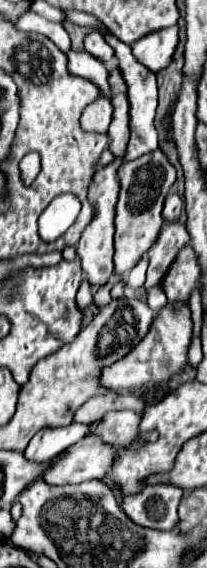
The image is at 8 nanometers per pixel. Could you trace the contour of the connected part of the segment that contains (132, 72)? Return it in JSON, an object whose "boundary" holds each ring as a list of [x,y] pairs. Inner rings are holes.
{"boundary":[[[97,28],[99,34],[105,38],[105,42],[115,50],[115,56],[119,60],[119,68],[123,72],[123,78],[127,82],[127,96],[129,96],[129,128],[131,128],[131,140],[129,140],[129,146],[127,146],[127,160],[133,160],[133,158],[139,158],[143,154],[149,154],[149,152],[155,152],[159,148],[157,144],[157,128],[153,124],[155,120],[155,110],[157,110],[157,82],[155,82],[155,74],[149,72],[149,68],[145,68],[143,64],[137,64],[137,60],[133,60],[133,54],[131,54],[131,48],[117,40],[113,34],[109,34],[105,28]]]}

